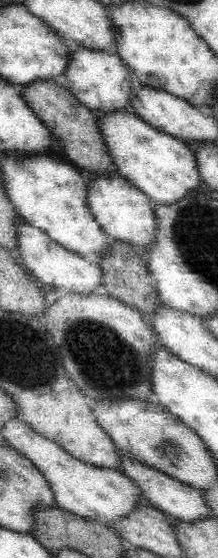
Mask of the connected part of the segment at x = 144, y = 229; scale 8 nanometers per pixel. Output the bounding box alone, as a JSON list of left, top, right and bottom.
[87,173,157,247]

